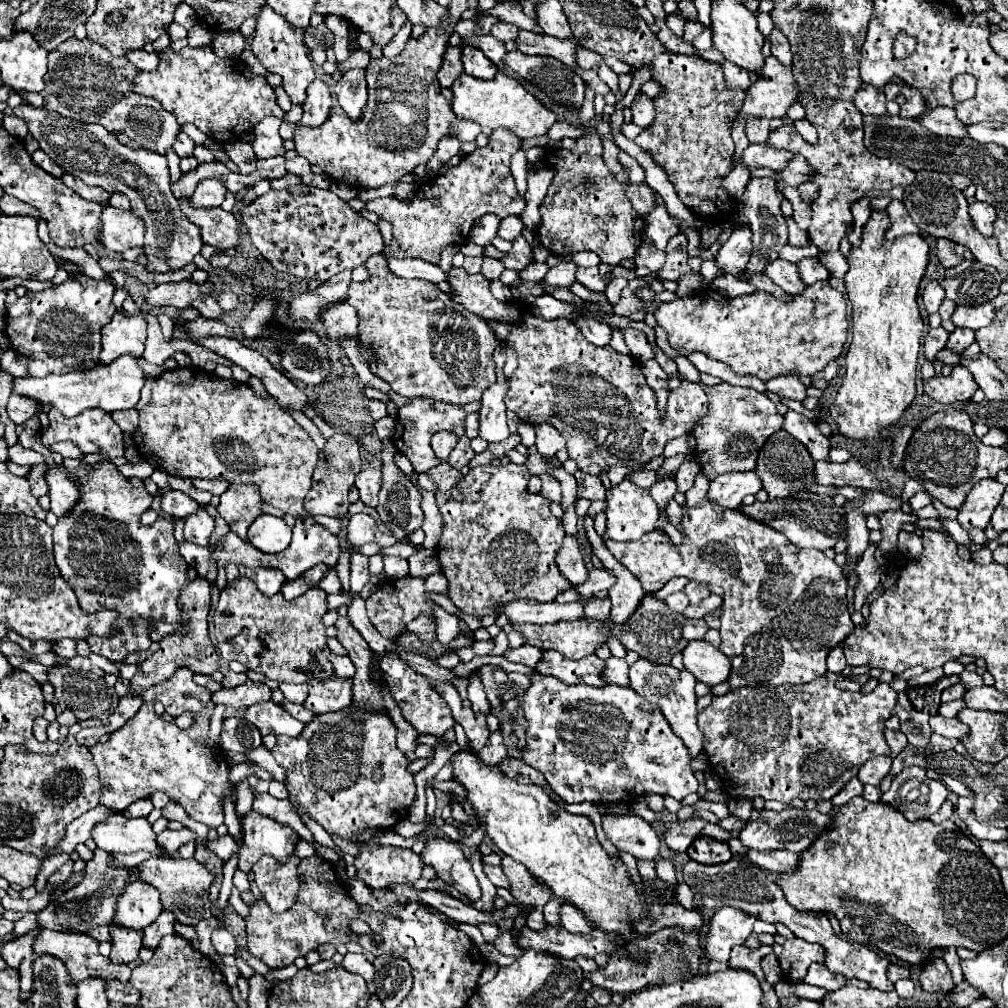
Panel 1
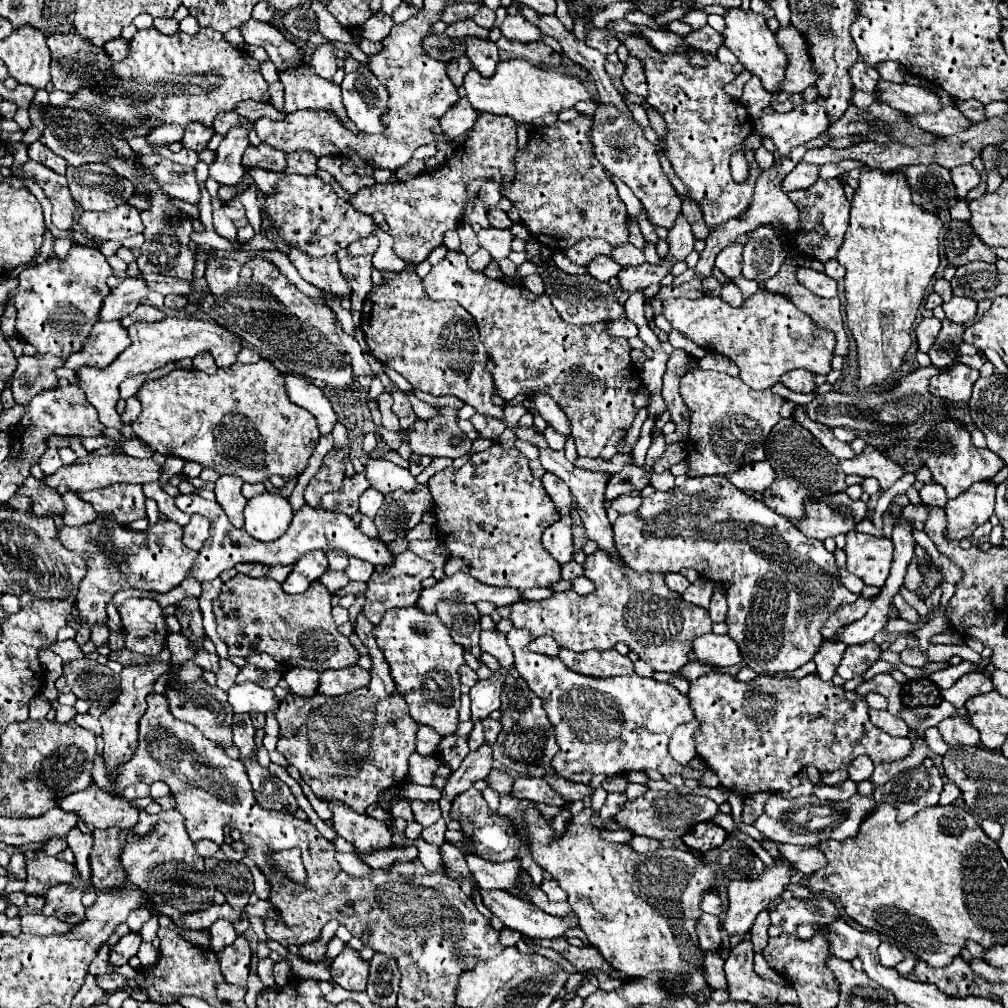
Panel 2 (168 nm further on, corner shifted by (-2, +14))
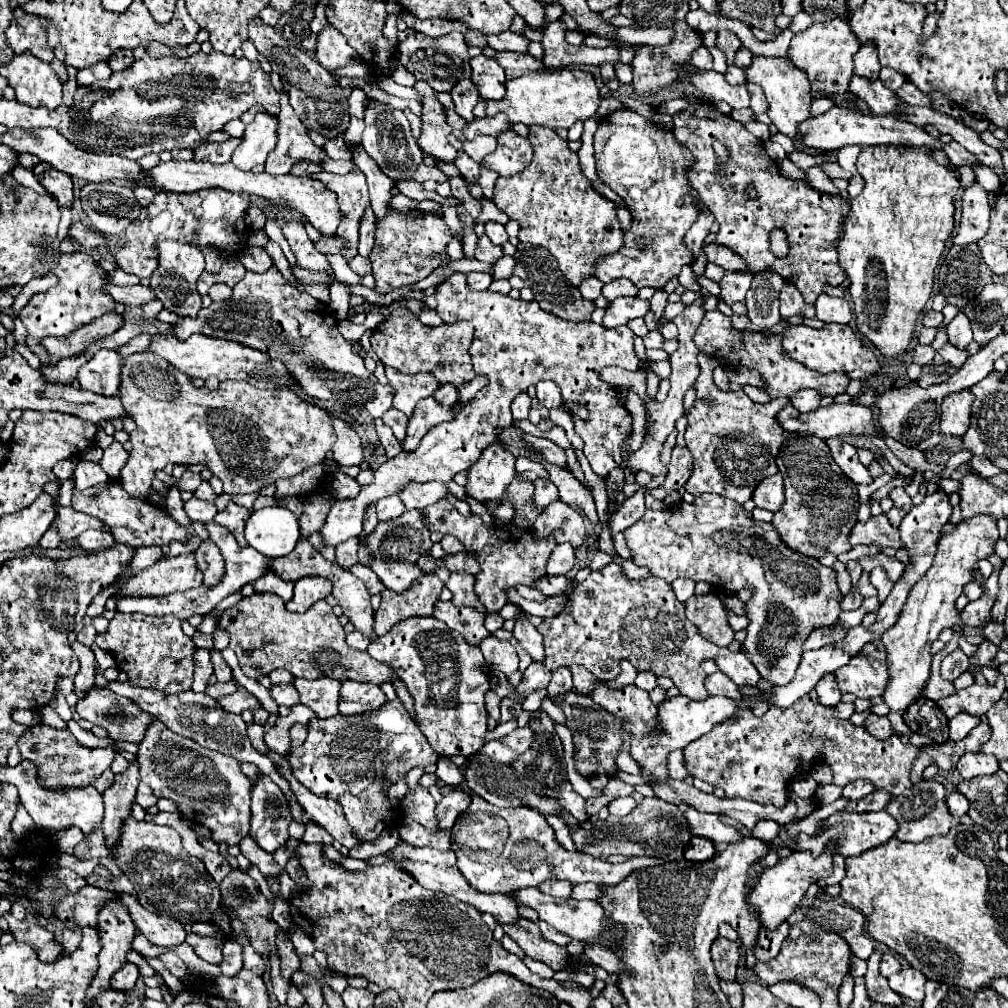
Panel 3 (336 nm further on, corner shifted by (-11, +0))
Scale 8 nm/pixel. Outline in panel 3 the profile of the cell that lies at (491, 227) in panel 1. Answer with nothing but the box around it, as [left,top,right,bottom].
[479,170,497,198]

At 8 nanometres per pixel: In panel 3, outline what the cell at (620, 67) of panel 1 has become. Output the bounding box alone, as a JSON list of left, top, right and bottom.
[543,20,619,68]

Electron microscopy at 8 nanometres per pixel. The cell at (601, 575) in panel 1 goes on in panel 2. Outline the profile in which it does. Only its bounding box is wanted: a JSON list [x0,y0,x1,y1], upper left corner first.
[562,560,582,580]

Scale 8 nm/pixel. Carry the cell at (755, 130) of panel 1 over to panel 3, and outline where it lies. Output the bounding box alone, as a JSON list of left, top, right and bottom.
[747,84,767,114]

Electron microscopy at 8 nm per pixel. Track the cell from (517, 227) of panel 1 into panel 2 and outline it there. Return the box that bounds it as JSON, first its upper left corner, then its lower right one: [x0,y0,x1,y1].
[488,208,512,230]

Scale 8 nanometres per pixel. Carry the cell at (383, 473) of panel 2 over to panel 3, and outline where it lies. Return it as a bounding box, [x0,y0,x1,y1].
[397,482,447,510]

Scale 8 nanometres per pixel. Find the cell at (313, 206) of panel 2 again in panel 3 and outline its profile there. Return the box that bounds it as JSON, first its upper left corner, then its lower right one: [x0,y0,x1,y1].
[315,234,347,256]

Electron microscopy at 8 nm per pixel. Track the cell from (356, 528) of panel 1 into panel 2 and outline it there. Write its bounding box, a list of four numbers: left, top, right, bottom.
[360,488,384,518]

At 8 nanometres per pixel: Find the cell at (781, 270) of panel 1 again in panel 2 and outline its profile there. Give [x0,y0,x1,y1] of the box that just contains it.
[796,268,838,298]

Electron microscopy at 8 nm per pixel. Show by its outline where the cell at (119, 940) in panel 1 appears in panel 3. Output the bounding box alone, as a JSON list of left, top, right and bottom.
[111,962,139,992]

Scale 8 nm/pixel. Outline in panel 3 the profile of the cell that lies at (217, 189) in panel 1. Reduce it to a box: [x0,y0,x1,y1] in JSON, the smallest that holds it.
[231,112,277,170]

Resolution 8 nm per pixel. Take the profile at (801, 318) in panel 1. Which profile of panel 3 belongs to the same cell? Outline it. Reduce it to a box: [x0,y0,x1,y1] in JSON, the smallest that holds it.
[693,310,849,398]

